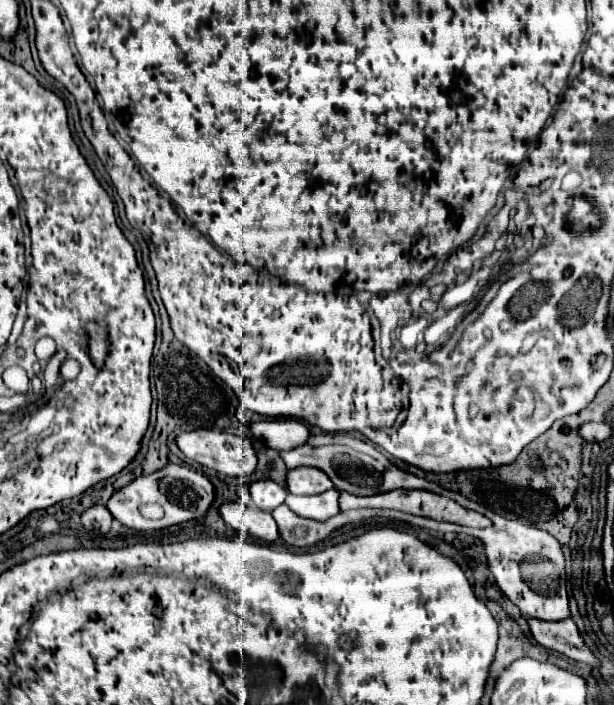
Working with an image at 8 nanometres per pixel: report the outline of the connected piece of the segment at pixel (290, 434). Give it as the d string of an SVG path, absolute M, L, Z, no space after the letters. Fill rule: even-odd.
M256 421L250 425L252 437L262 441L266 447L282 451L298 447L306 441L310 435L310 429L306 429L300 421Z

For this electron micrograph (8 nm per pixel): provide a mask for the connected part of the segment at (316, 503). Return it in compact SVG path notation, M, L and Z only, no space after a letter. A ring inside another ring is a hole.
M330 489L322 495L312 495L312 497L298 497L298 495L288 495L286 497L286 505L300 517L306 519L318 519L318 521L326 521L334 515L338 515L340 507L338 507L338 489Z

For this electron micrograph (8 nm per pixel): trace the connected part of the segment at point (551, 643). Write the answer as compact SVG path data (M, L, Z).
M528 619L530 633L536 639L538 645L544 649L556 651L566 655L568 659L582 661L588 665L598 665L596 655L584 645L578 627L574 625L572 619L562 619L562 621L542 621L542 619Z

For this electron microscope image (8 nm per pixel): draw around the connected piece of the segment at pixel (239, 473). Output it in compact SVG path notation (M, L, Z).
M196 429L196 431L180 433L176 437L176 445L188 459L198 461L200 465L214 469L218 473L224 473L224 475L232 475L232 477L243 480L248 475L252 475L256 469L256 451L254 451L248 437L220 433L220 431L212 431L212 429Z

